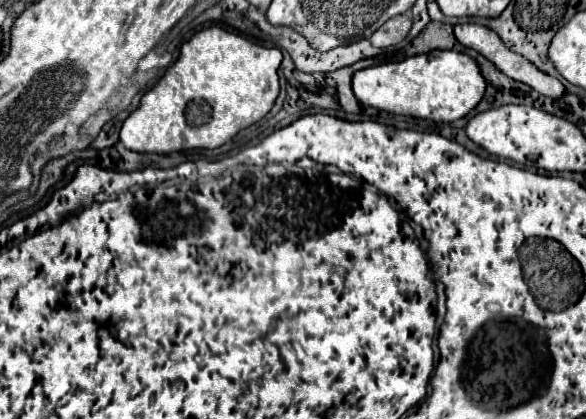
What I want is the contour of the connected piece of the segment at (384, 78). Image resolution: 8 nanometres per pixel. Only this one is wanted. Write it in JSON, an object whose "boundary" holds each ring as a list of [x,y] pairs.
{"boundary":[[[432,51],[404,61],[362,69],[354,75],[352,89],[364,105],[396,115],[450,123],[466,117],[480,103],[486,91],[486,81],[478,63],[470,55],[460,51]]]}

